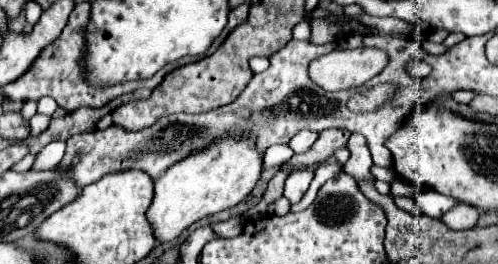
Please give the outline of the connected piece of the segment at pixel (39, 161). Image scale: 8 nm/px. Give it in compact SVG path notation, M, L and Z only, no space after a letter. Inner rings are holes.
M53 141L49 143L37 155L31 170L48 170L57 166L63 158L66 150L64 141Z

